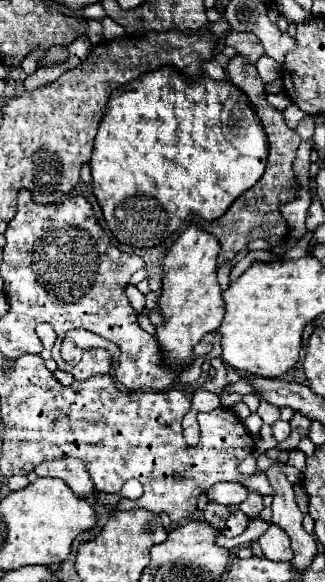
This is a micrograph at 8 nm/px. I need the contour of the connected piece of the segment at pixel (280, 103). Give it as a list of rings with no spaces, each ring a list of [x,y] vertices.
[[[280,93],[280,94],[269,94],[267,96],[267,101],[276,109],[283,111],[286,109],[292,101],[290,98],[285,93]]]

